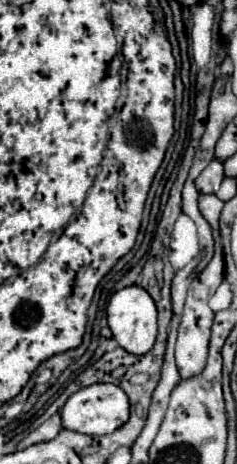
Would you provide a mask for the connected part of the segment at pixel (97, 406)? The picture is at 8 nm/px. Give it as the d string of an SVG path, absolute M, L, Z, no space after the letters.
M95 383L95 385L79 389L67 399L67 403L61 409L61 419L63 419L65 429L87 433L87 435L107 435L107 433L117 431L129 421L129 399L125 391L117 385Z

